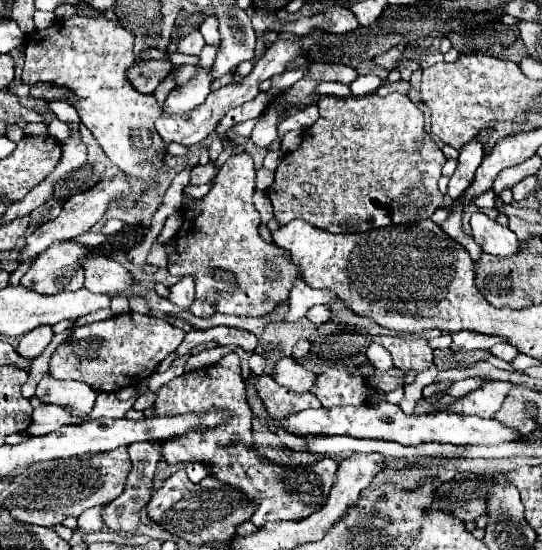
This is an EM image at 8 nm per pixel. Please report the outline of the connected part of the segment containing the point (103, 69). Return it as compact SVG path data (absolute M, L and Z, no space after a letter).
M73 16L57 20L51 28L35 30L27 36L25 70L21 82L33 86L35 82L49 82L75 94L73 106L81 122L91 130L111 164L125 174L143 182L143 186L157 186L157 172L163 166L159 148L161 136L155 130L155 120L161 108L155 96L141 94L129 82L129 68L135 66L133 34L105 16Z

